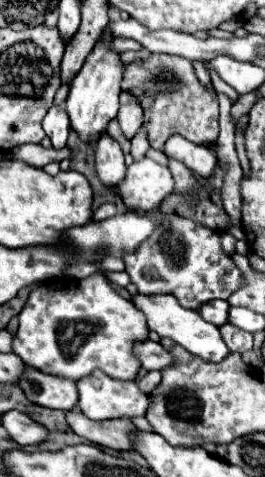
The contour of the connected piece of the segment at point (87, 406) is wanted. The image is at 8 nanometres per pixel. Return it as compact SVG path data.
M93 372L77 382L79 410L91 420L145 416L149 396L135 382L111 380L105 372Z

